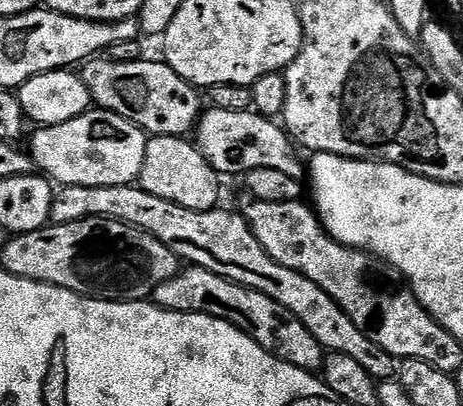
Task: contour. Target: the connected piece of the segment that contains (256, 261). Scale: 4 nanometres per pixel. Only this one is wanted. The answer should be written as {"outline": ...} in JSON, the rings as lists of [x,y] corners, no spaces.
{"outline":[[[138,184],[118,185],[117,187],[73,187],[60,188],[55,194],[54,207],[51,209],[51,221],[57,225],[83,221],[86,217],[113,217],[116,221],[124,221],[126,225],[135,225],[144,229],[149,235],[161,239],[165,247],[169,247],[176,257],[191,265],[199,265],[202,269],[213,271],[225,279],[244,285],[247,289],[256,289],[272,297],[281,307],[285,307],[317,339],[324,350],[350,355],[369,371],[376,382],[386,383],[396,376],[401,365],[400,358],[389,355],[385,347],[377,347],[369,335],[365,335],[349,319],[343,308],[330,297],[317,283],[313,283],[305,275],[297,271],[289,271],[289,267],[281,267],[277,259],[273,259],[265,251],[247,225],[242,212],[230,213],[224,207],[216,207],[205,211],[189,211],[169,199],[157,199],[157,195],[149,195]]]}

